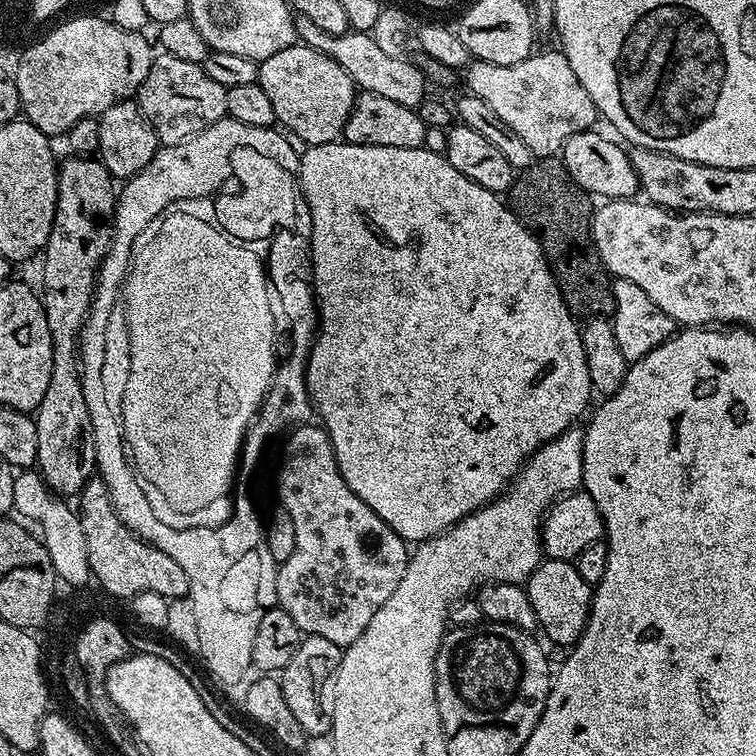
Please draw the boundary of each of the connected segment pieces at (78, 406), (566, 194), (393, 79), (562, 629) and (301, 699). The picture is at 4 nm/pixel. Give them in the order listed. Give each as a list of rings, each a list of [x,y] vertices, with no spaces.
[[[68,158],[59,165],[56,178],[56,213],[50,230],[48,244],[44,247],[44,288],[42,299],[46,322],[52,335],[52,373],[50,386],[37,406],[34,419],[38,426],[38,458],[36,459],[40,477],[53,493],[64,498],[75,497],[84,488],[85,480],[96,472],[96,455],[92,445],[90,413],[86,410],[86,398],[82,398],[80,385],[81,369],[78,367],[78,341],[85,327],[93,292],[96,289],[97,273],[101,261],[108,255],[112,243],[112,218],[118,199],[117,189],[112,189],[114,178],[96,158]]]
[[[540,158],[512,181],[510,207],[542,246],[568,311],[580,318],[604,316],[616,307],[610,275],[592,242],[593,197],[572,181],[563,159]]]
[[[295,17],[297,39],[320,53],[326,53],[336,62],[364,92],[381,94],[385,98],[393,99],[407,108],[416,108],[426,98],[428,83],[417,65],[407,57],[392,57],[382,51],[371,36],[371,33],[349,30],[342,35],[326,34],[319,29],[310,18]]]
[[[541,559],[532,577],[527,580],[526,587],[539,631],[544,631],[556,644],[575,644],[584,633],[594,591],[593,585],[588,584],[582,574],[578,574],[575,563],[570,560]]]
[[[304,636],[294,652],[290,662],[286,663],[278,679],[281,684],[282,694],[285,695],[286,705],[294,718],[298,720],[302,730],[308,738],[314,736],[327,737],[332,730],[332,713],[326,710],[326,704],[320,699],[325,699],[326,689],[336,675],[336,667],[340,664],[342,649],[334,642],[326,642],[326,638],[317,636]]]

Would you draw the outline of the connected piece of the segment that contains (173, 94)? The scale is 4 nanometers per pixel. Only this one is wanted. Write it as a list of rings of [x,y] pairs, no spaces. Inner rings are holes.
[[[160,54],[153,59],[134,100],[141,114],[155,130],[157,141],[166,145],[182,142],[206,130],[214,122],[225,119],[227,93],[228,89],[214,82],[214,78],[206,74],[203,66],[185,62],[182,58]]]

